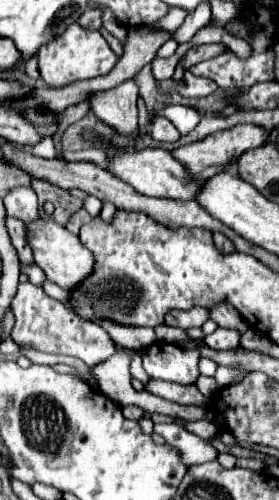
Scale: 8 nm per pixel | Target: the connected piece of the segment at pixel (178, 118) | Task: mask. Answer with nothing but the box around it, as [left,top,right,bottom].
[155,106,201,134]

